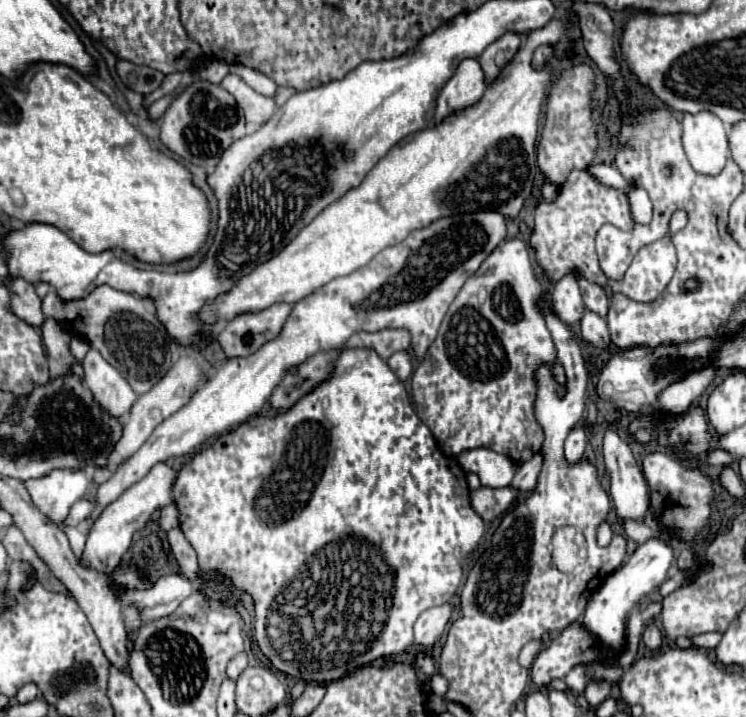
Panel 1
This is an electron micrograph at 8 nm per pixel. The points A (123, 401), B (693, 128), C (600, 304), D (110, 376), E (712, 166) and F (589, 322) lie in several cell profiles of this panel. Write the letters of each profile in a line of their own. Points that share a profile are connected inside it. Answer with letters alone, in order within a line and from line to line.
A D
B E
C
F

